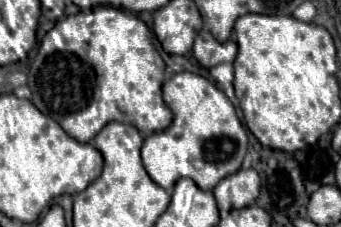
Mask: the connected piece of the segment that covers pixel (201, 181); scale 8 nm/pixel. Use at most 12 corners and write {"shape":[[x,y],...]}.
{"shape":[[192,72],[164,82],[174,122],[144,140],[148,176],[212,190],[242,166],[232,102]]}

